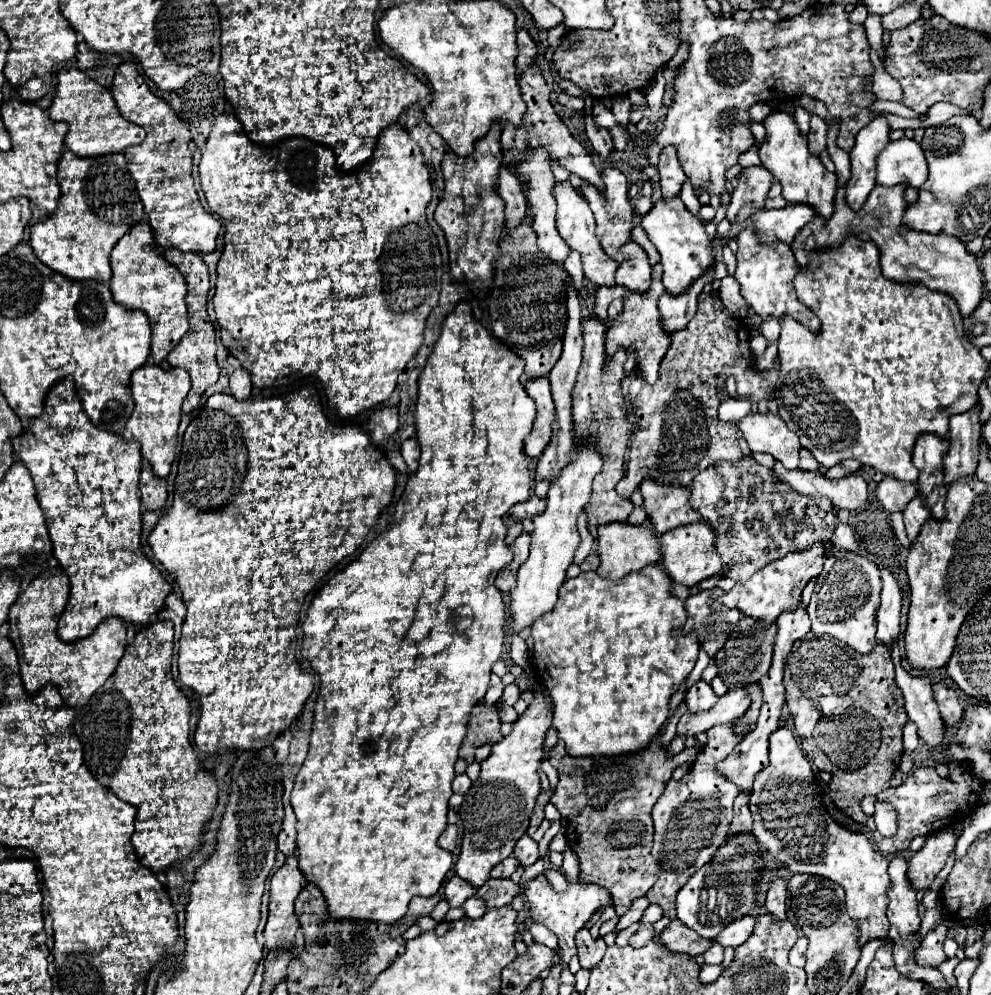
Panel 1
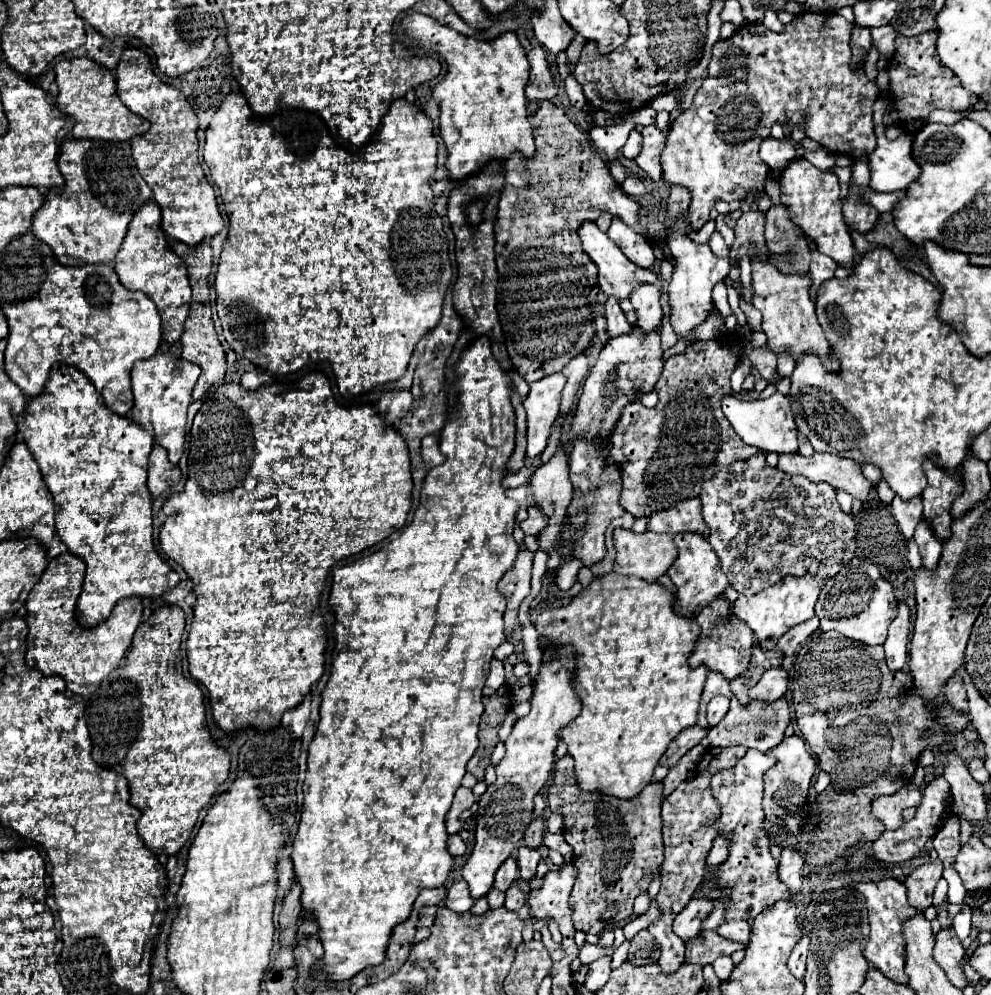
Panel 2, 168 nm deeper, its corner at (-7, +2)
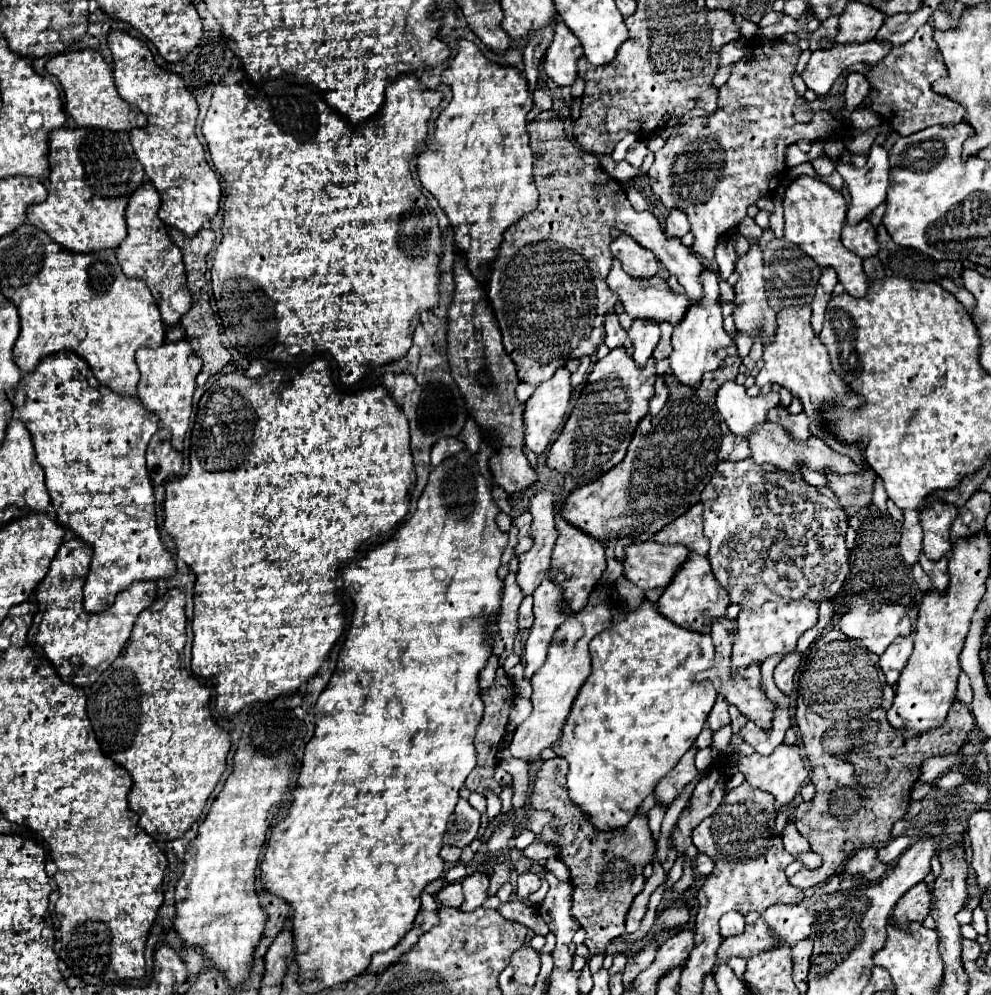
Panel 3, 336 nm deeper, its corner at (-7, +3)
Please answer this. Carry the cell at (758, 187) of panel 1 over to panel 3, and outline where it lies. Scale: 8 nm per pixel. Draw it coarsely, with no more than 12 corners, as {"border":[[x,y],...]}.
{"border":[[752,241],[738,255],[736,329],[772,335],[762,249]]}

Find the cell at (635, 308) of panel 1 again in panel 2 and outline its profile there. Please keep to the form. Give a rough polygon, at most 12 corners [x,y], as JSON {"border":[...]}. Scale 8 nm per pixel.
{"border":[[660,330],[610,338],[568,434],[608,450],[636,390],[654,390]]}

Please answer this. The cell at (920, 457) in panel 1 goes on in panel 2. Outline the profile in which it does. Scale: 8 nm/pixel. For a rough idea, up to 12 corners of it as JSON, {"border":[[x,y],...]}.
{"border":[[932,460],[922,464],[924,520],[938,540],[950,538],[948,518],[962,484]]}

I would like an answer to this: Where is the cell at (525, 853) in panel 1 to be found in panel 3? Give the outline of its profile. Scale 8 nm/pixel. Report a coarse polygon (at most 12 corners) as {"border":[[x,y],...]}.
{"border":[[534,871],[518,875],[516,893],[526,899],[538,887]]}

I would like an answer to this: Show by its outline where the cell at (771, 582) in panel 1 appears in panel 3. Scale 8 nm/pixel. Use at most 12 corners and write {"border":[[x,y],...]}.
{"border":[[806,595],[742,609],[732,669],[790,653],[818,621]]}

